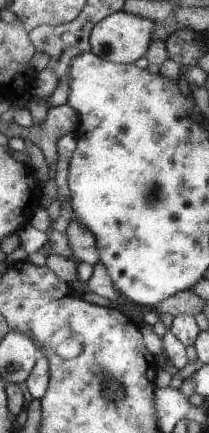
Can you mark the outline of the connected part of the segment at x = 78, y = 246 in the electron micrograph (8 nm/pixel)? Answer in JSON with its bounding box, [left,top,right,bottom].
[66,214,101,264]

